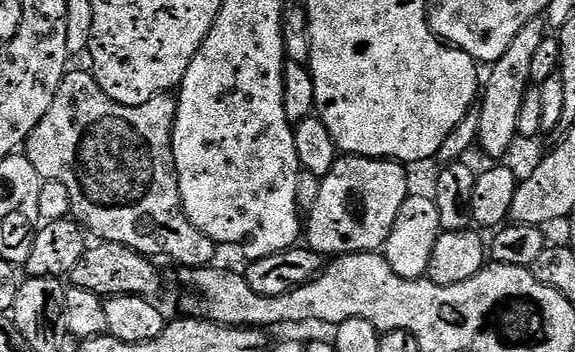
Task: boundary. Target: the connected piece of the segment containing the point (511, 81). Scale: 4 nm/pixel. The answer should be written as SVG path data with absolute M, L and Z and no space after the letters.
M534 20L528 22L519 32L519 36L515 36L515 40L511 44L511 48L507 48L507 52L503 52L503 56L498 62L492 63L489 79L484 79L483 93L479 98L479 109L481 119L479 120L479 136L477 137L480 149L485 149L487 153L493 157L493 160L501 160L505 153L513 146L513 141L518 141L519 135L519 108L523 108L523 100L525 93L531 88L529 77L531 76L531 60L535 57L535 52L539 49L539 44L543 44L543 40L547 37L547 26L544 21Z

